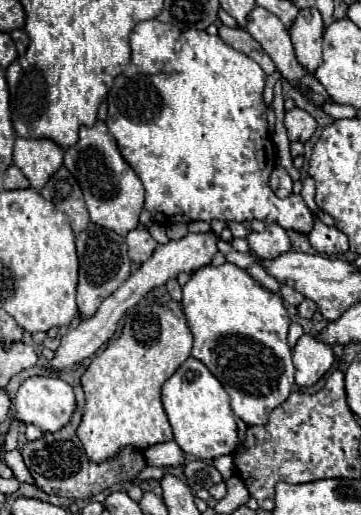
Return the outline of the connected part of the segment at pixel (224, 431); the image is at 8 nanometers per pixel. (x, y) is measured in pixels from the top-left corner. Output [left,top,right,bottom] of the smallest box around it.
[162,358,238,460]

